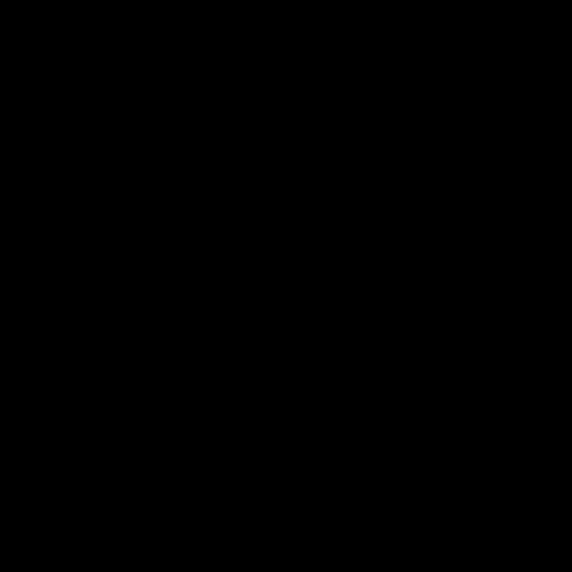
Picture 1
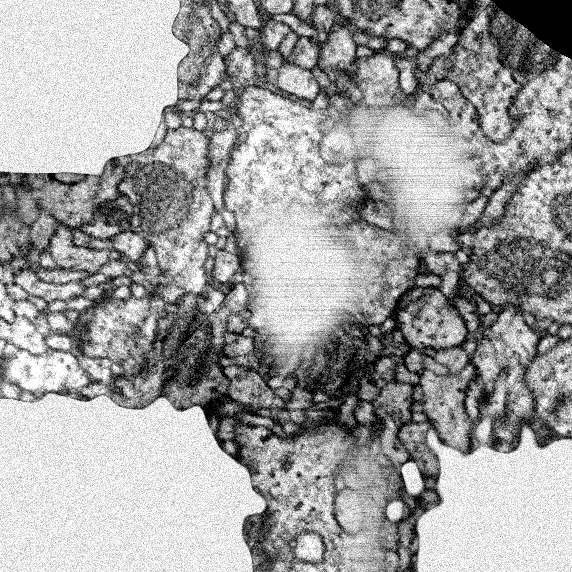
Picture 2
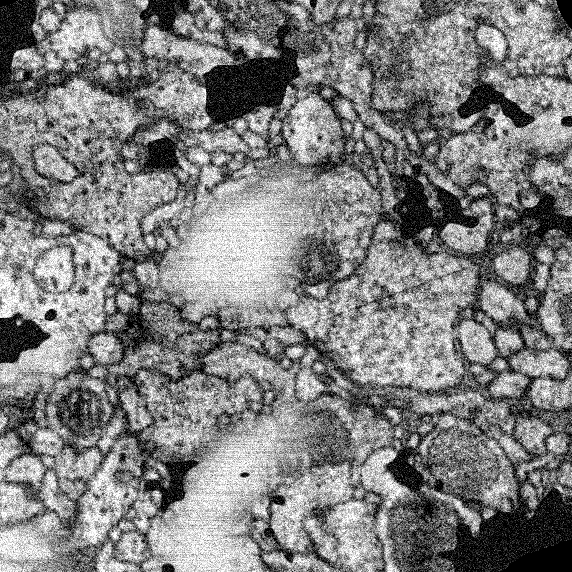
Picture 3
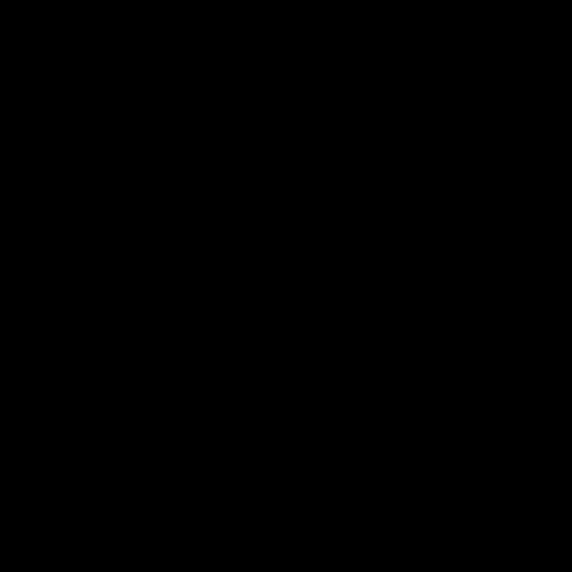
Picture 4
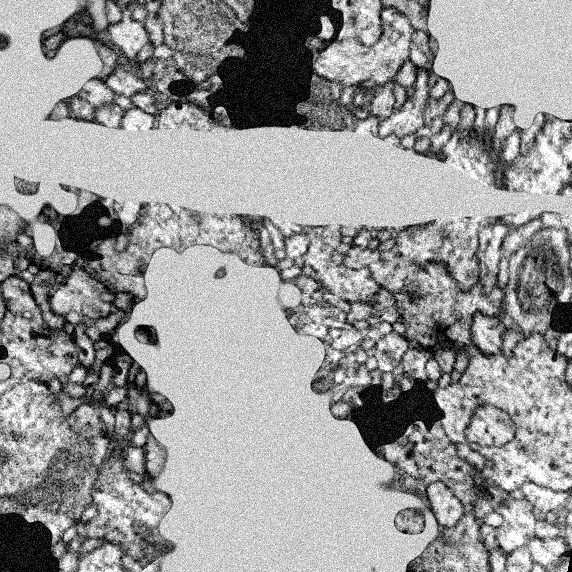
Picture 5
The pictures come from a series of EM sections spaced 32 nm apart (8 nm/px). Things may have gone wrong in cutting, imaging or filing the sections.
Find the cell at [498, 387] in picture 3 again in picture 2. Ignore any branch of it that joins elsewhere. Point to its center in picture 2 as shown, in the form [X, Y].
[274, 32]

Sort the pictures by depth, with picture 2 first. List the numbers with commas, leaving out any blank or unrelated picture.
2, 5, 3

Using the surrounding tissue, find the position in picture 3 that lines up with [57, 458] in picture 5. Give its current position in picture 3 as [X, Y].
[412, 74]

